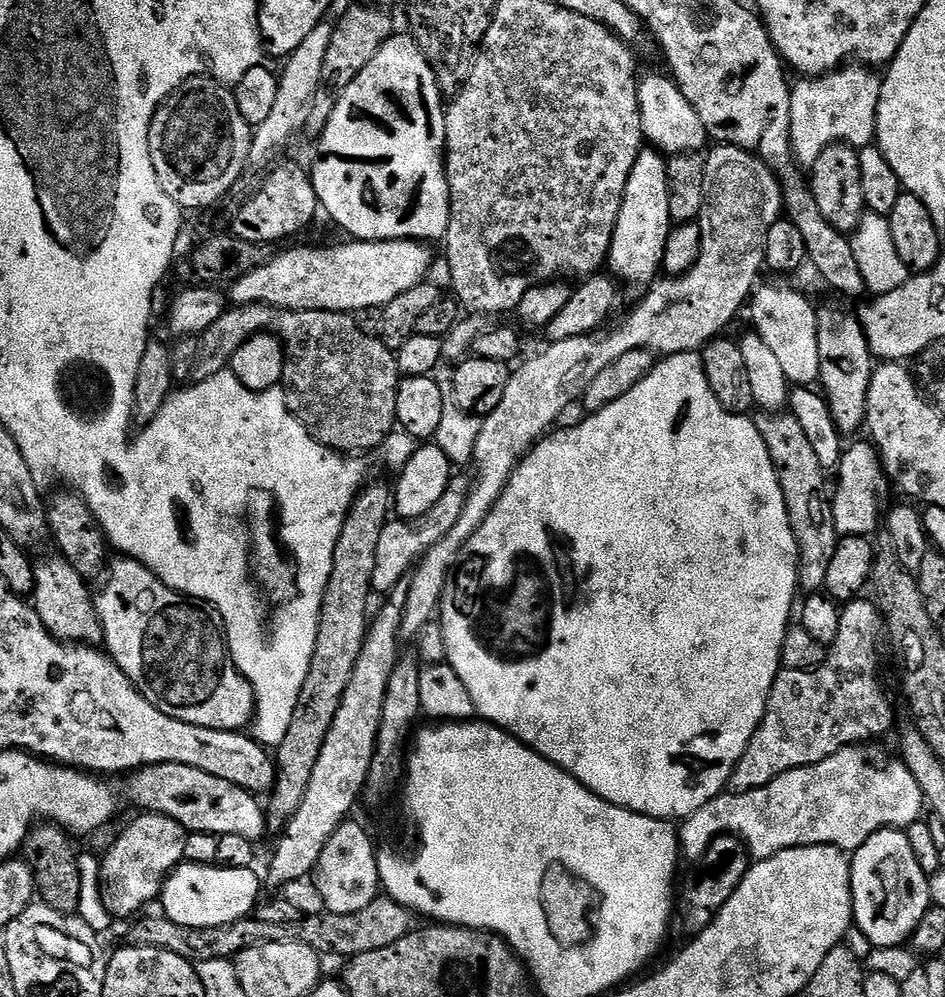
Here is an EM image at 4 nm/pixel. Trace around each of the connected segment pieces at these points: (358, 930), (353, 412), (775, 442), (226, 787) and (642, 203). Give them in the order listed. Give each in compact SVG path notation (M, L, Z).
M388 895L377 896L366 910L360 910L358 914L334 914L325 910L322 914L314 914L301 919L295 925L299 943L310 946L315 952L332 956L344 956L351 958L358 954L370 954L370 950L386 950L386 946L394 946L398 938L406 938L414 930L413 913L403 908L397 900L392 900Z
M269 304L229 307L200 337L200 354L194 373L196 380L209 380L231 365L234 354L251 336L271 334L284 346L286 353L286 388L288 408L302 422L304 429L319 444L341 454L364 454L385 443L393 435L396 423L398 386L402 373L396 352L384 345L383 339L362 334L360 321L346 312L285 312Z
M791 411L782 412L760 412L755 417L756 435L766 442L770 462L774 462L774 470L778 474L778 482L782 486L782 494L786 502L786 510L790 518L790 526L794 530L794 538L798 542L800 551L800 583L799 591L804 594L816 594L824 588L826 573L830 571L830 561L834 558L838 533L834 526L834 514L832 513L831 499L824 497L824 476L826 469L822 462L818 462L818 457L814 454L814 449L806 439L806 434L802 431L802 425L798 423L798 418L794 418Z
M152 764L148 768L139 769L127 777L128 800L134 807L144 812L161 812L178 821L189 833L208 832L216 837L226 834L242 834L242 838L250 838L260 842L266 833L266 812L259 804L257 797L247 792L242 786L234 786L234 782L226 782L226 778L214 778L214 774L206 774L202 770L194 770L194 766L181 764Z
M648 146L638 154L634 170L630 170L630 178L626 182L622 210L618 214L614 238L606 261L607 267L612 267L611 275L619 278L625 285L651 285L661 275L666 242L673 227L668 160L665 153L657 152L655 148Z

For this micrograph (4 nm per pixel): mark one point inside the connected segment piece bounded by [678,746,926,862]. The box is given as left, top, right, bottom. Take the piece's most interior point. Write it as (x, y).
(841, 801)

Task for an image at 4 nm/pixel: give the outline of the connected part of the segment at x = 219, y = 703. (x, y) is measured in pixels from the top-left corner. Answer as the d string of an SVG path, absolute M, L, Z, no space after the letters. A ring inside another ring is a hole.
M116 558L111 561L110 575L103 581L104 589L98 592L95 597L96 613L100 619L100 625L104 631L104 643L107 655L112 657L112 661L123 670L130 678L133 686L143 694L162 714L170 714L170 718L178 718L187 724L194 726L206 726L210 730L226 730L227 732L238 732L247 729L251 725L256 714L256 692L252 684L245 676L236 669L236 663L232 661L232 651L228 648L228 631L224 628L224 616L213 604L205 604L202 600L188 599L175 592L173 588L168 588L161 582L153 572L142 562L131 558Z

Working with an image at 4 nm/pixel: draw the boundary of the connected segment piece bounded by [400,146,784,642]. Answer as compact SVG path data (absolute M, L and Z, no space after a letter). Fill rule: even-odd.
M727 146L713 149L712 153L707 153L704 165L706 187L698 221L702 230L700 257L691 271L653 283L652 293L613 332L597 330L586 336L557 340L549 343L541 356L525 359L519 365L521 368L512 372L506 398L498 402L498 410L483 417L481 434L473 452L475 467L480 469L476 472L476 480L474 476L471 481L462 515L450 534L419 561L411 577L400 631L405 641L415 641L422 628L439 613L450 573L459 565L468 539L479 530L482 522L486 522L490 510L504 493L514 469L532 451L532 445L553 427L551 424L575 400L577 403L583 397L590 382L594 382L610 362L618 362L622 354L643 348L664 356L703 349L723 333L720 331L739 314L740 307L749 303L758 284L756 279L766 268L764 251L770 226L782 219L784 190L776 173L753 152Z

